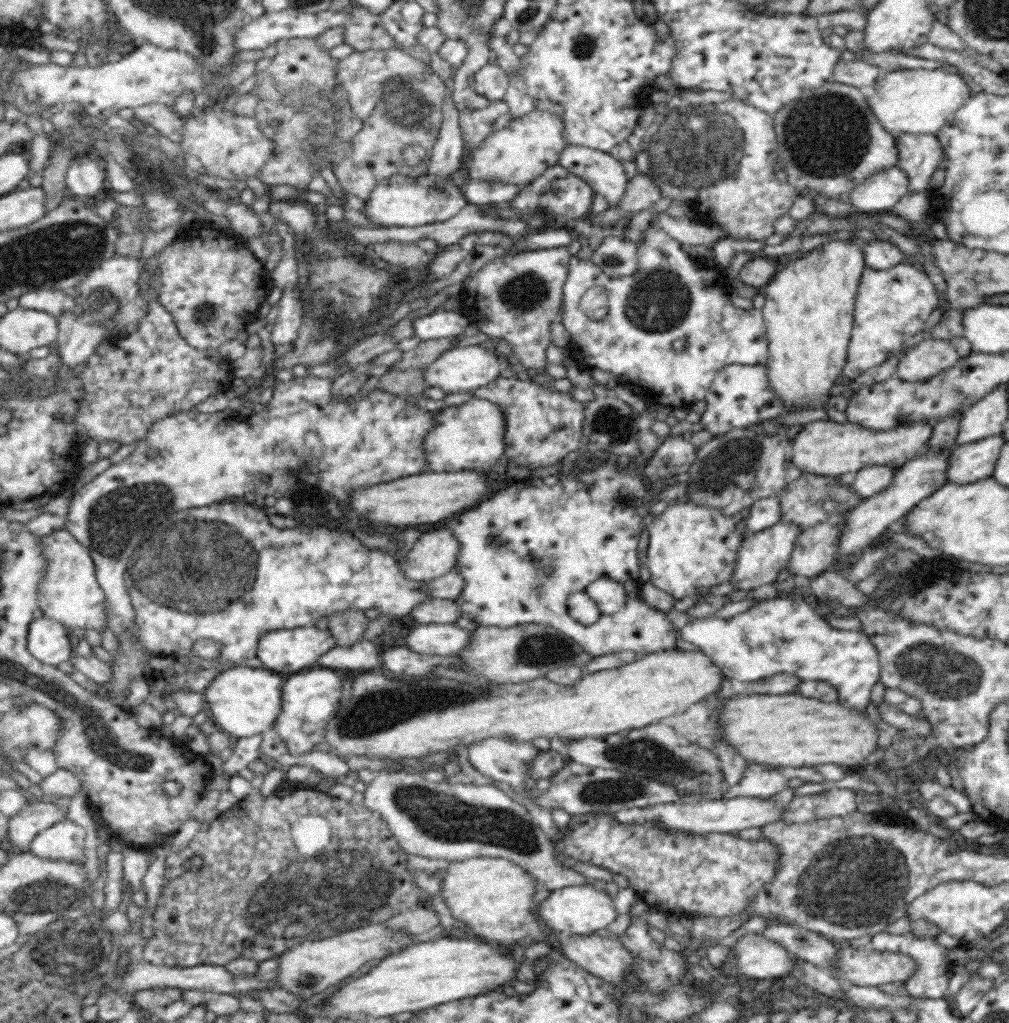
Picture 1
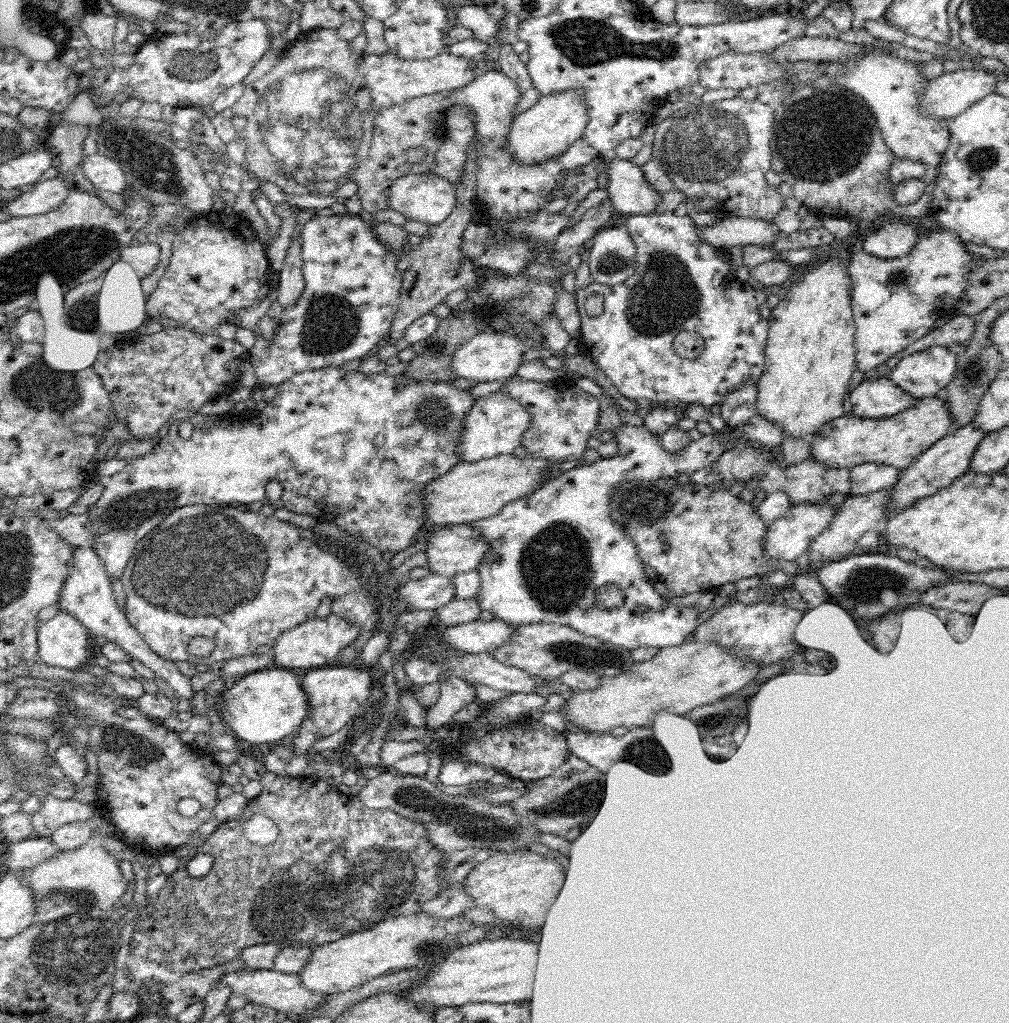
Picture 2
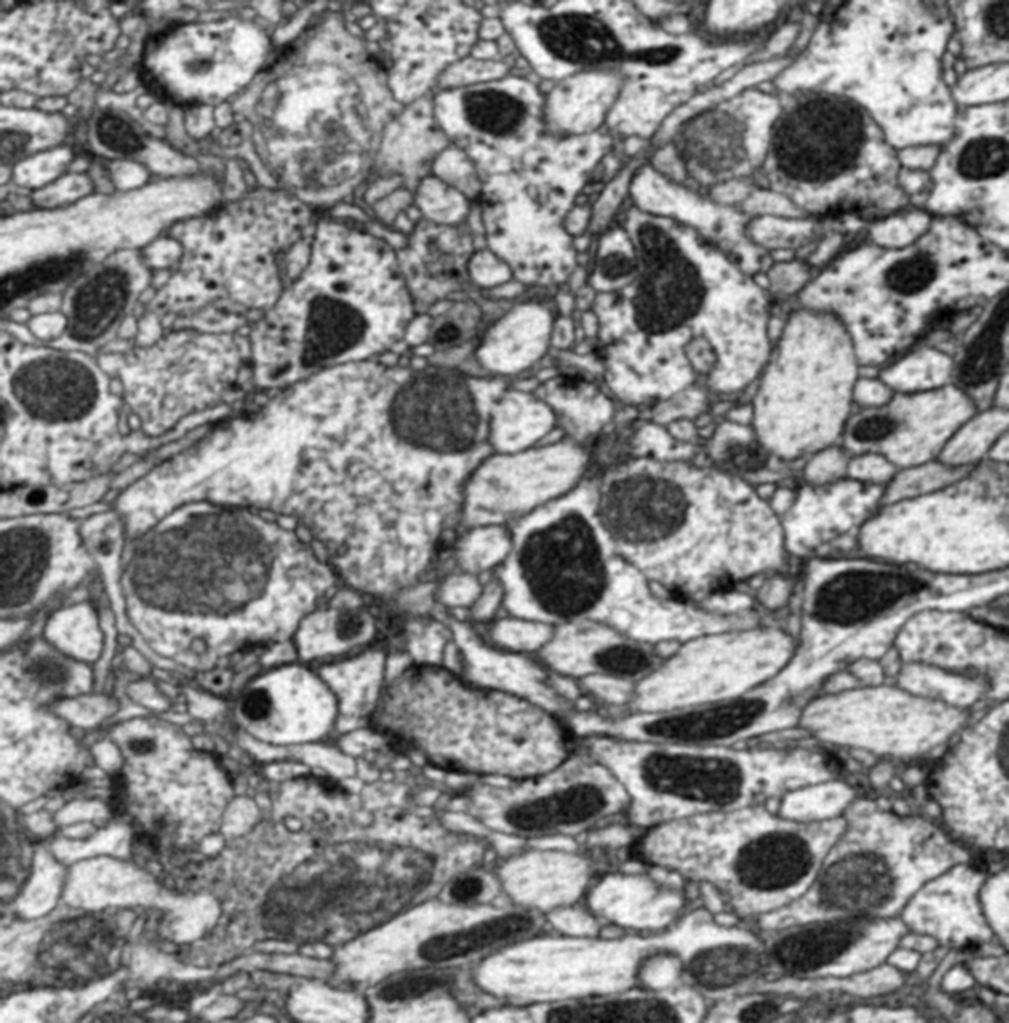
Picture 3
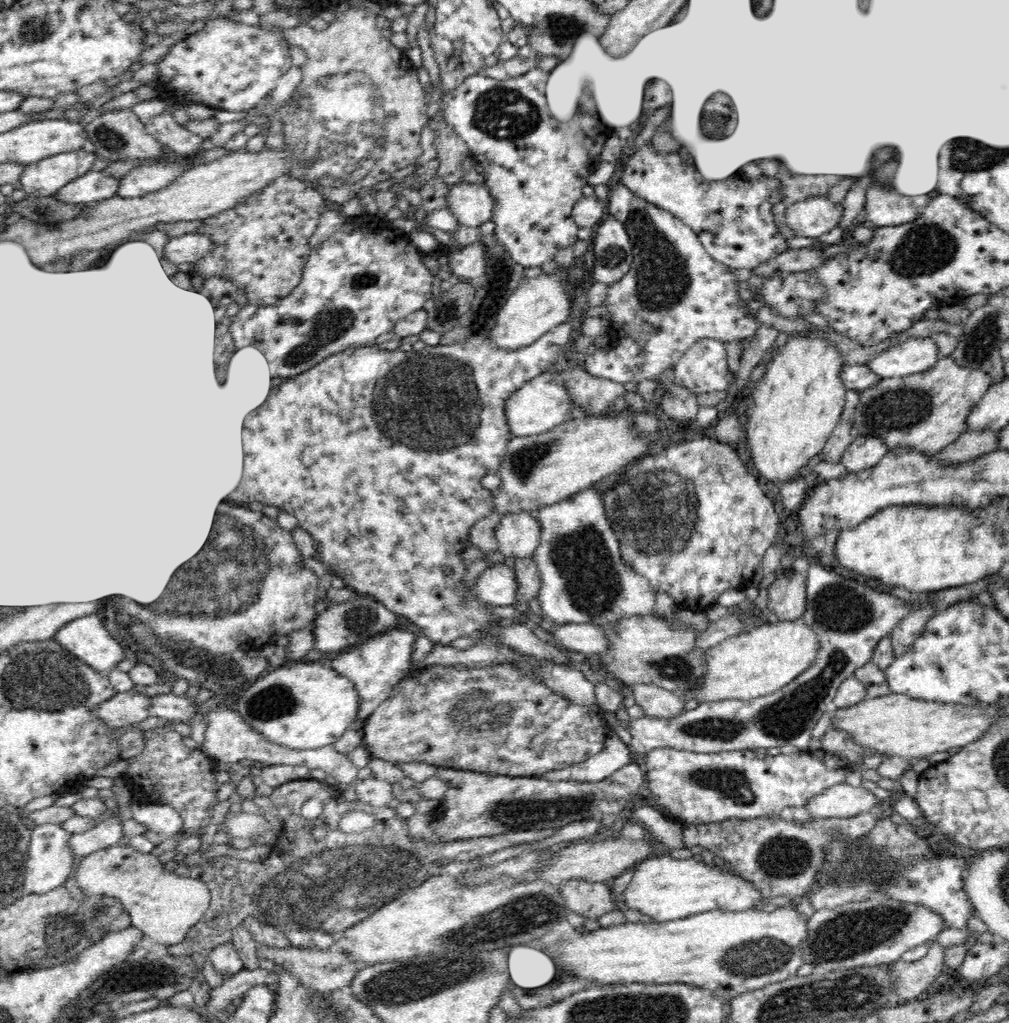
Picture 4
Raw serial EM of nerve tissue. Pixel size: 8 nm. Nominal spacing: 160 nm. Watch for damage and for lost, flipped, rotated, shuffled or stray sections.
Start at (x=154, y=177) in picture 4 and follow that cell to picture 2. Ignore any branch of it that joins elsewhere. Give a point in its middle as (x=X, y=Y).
(x=104, y=175)

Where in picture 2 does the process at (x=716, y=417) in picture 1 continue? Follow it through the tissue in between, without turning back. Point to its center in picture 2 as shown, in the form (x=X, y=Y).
(x=740, y=406)

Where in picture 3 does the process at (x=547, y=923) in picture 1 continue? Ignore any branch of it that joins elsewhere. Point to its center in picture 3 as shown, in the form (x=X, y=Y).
(x=635, y=902)

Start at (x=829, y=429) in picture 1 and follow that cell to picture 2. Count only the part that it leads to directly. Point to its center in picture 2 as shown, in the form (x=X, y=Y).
(x=846, y=442)

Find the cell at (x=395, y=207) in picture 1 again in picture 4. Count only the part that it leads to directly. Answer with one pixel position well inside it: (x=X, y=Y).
(x=472, y=205)

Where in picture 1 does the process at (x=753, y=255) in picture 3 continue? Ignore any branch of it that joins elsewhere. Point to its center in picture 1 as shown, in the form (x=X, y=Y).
(x=604, y=173)

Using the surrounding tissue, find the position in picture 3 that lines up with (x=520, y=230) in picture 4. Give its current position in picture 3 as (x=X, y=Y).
(x=524, y=238)

